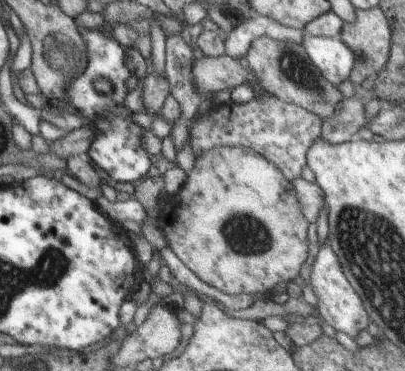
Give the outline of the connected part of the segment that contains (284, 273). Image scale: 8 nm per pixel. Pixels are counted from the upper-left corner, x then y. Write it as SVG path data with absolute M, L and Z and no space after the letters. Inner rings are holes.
M220 147L207 151L202 157L196 159L195 166L192 171L187 174L187 180L182 189L175 195L166 198L163 207L159 210L158 224L156 225L166 237L167 248L171 248L172 252L193 272L202 282L209 286L216 287L224 294L236 296L239 294L260 294L266 298L270 296L277 284L281 282L293 282L300 275L302 265L306 263L308 258L308 226L307 219L301 212L301 205L298 203L295 189L292 182L286 181L282 172L277 170L266 158L260 154L254 153L251 149L243 147Z

